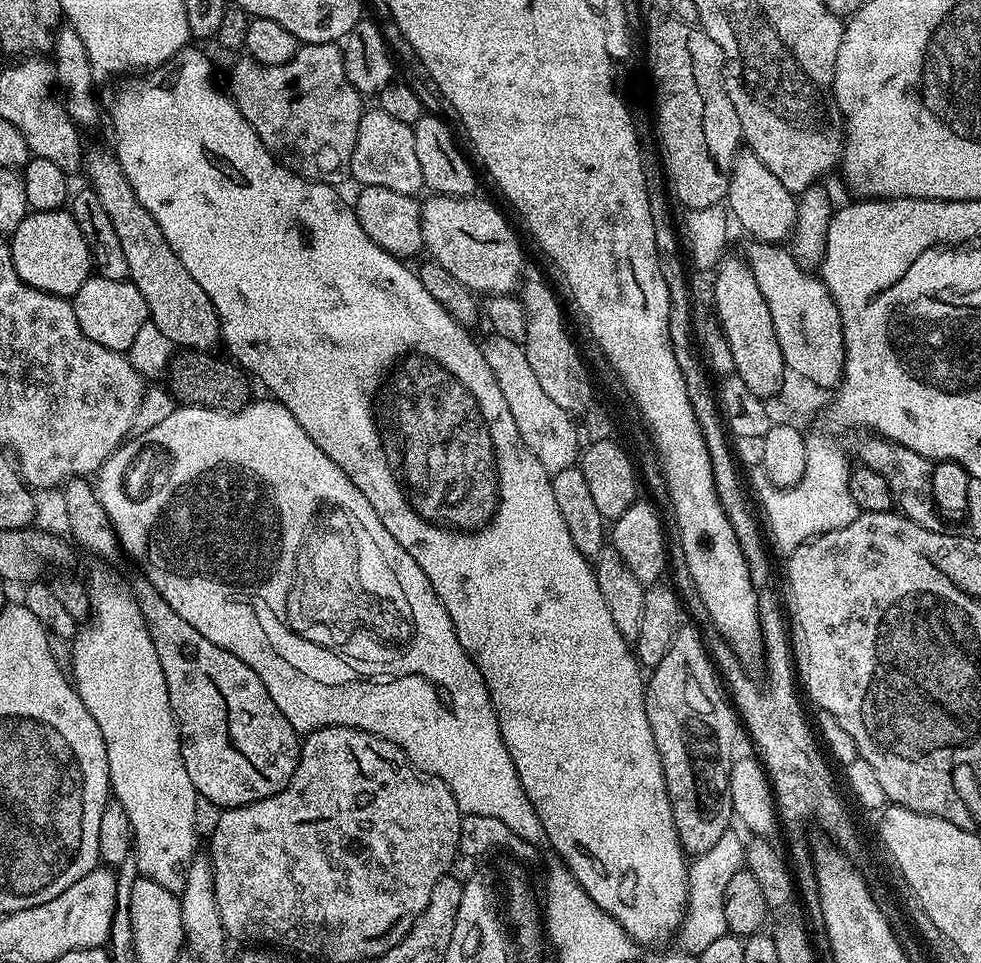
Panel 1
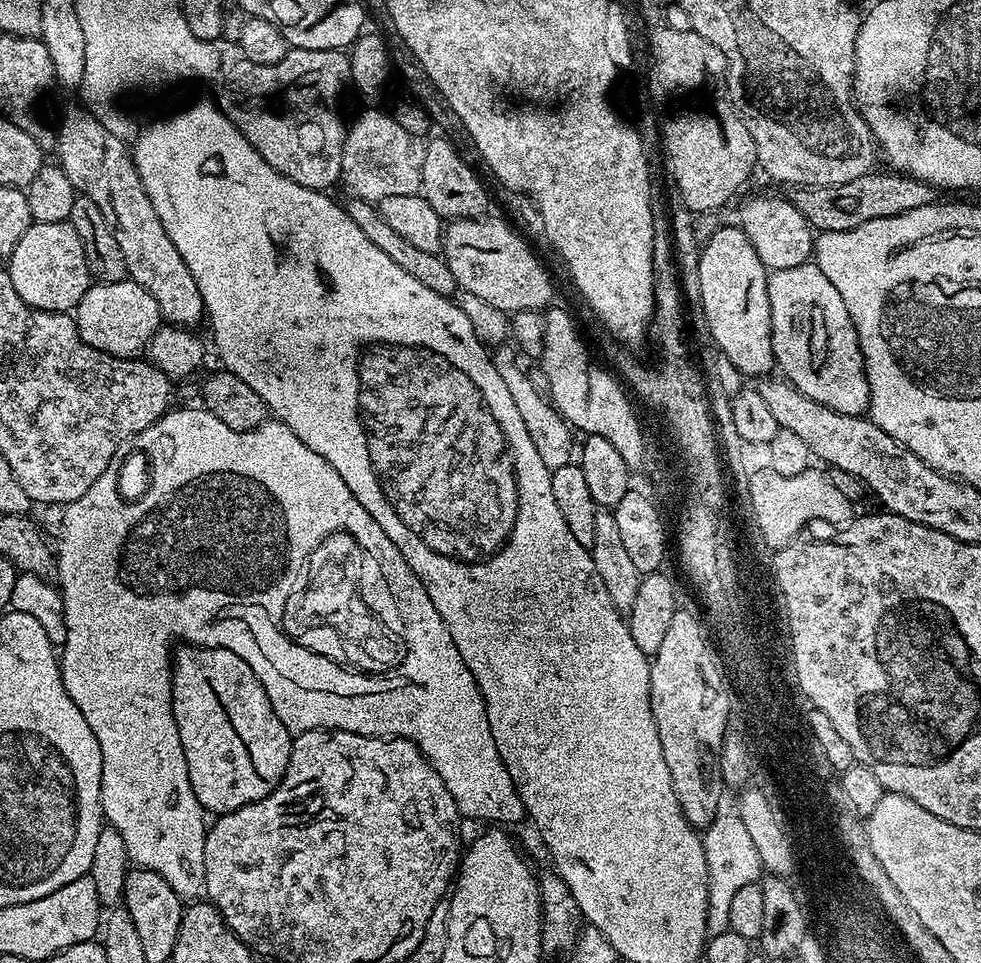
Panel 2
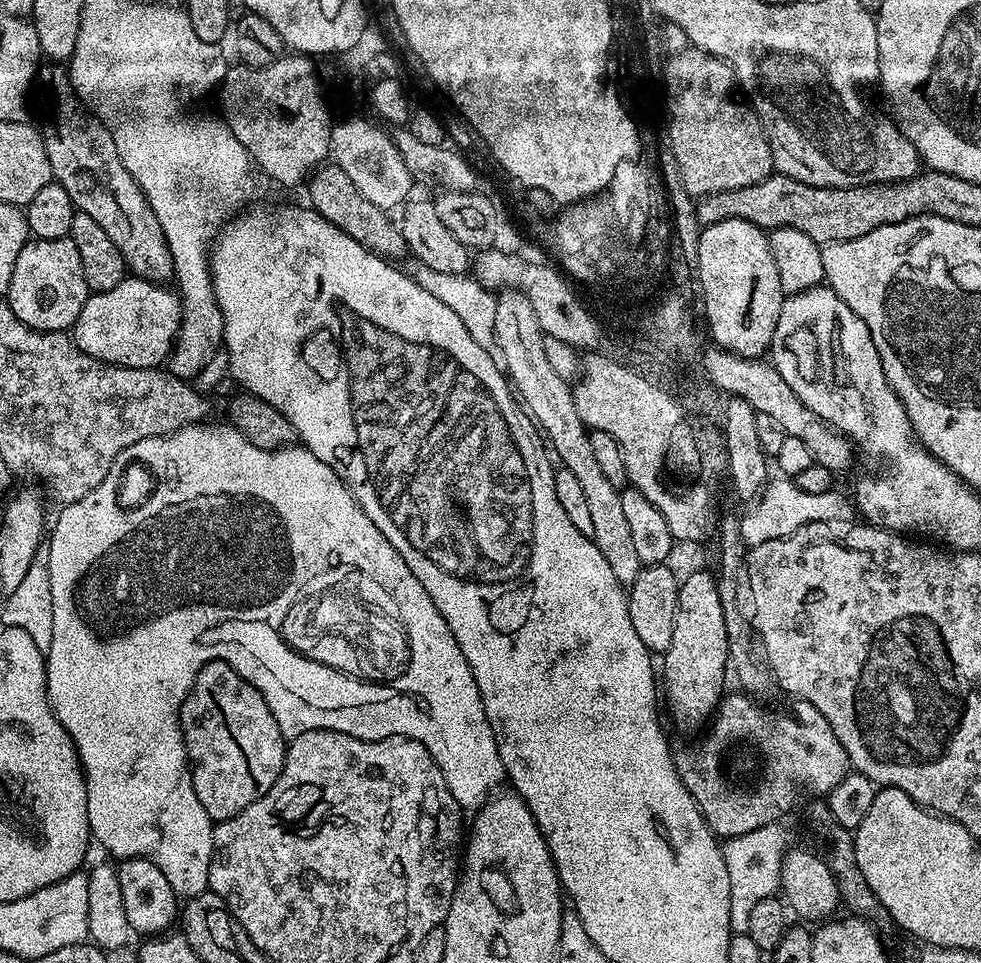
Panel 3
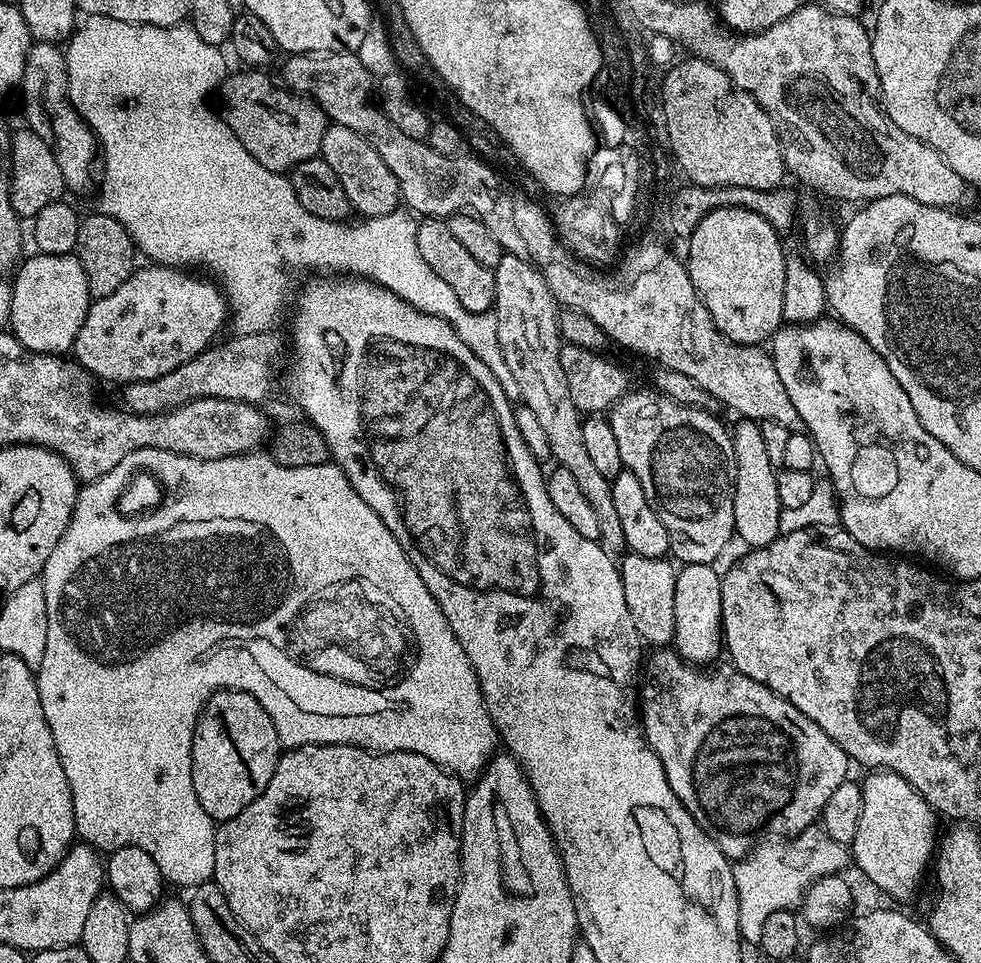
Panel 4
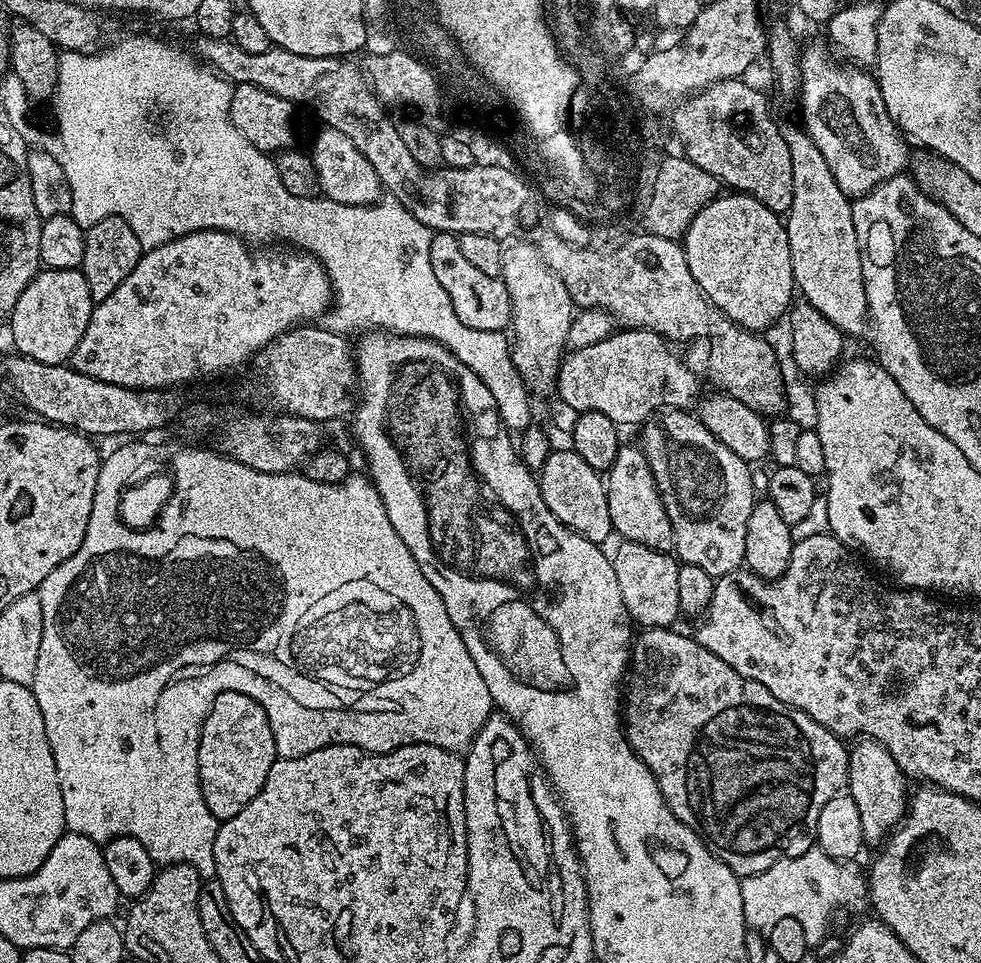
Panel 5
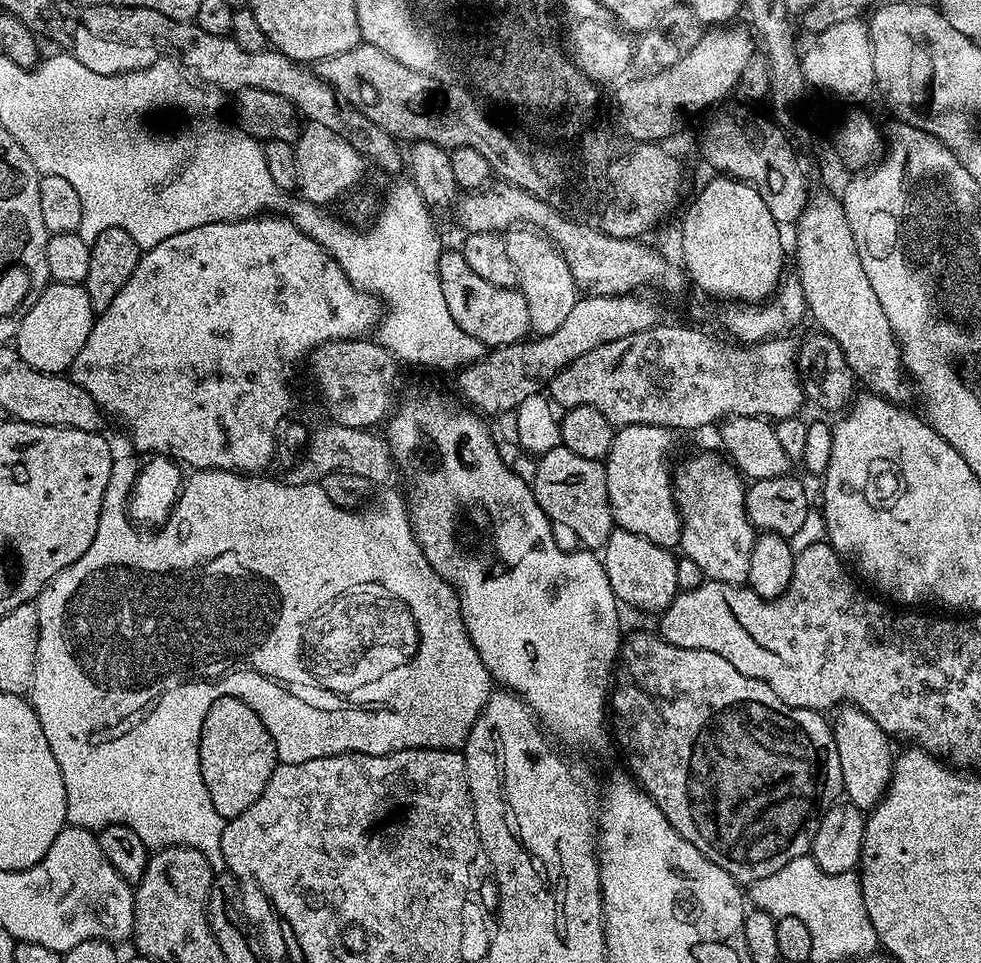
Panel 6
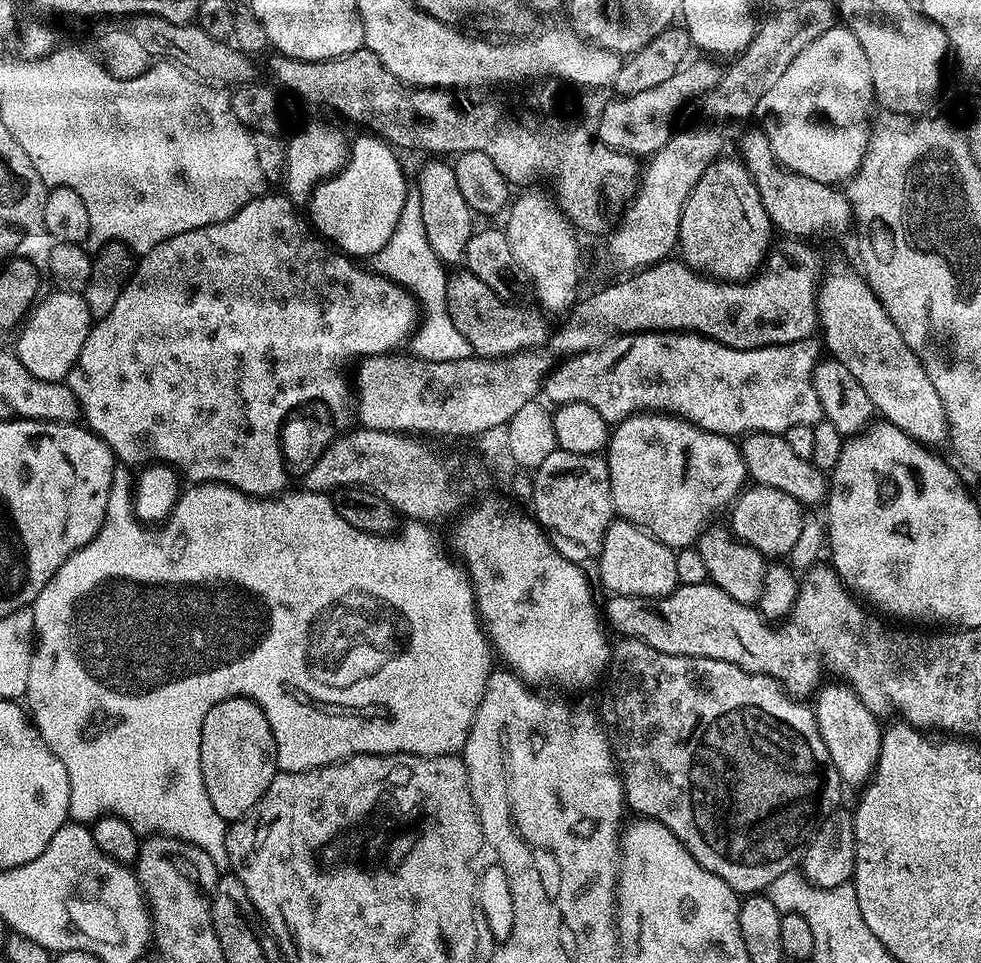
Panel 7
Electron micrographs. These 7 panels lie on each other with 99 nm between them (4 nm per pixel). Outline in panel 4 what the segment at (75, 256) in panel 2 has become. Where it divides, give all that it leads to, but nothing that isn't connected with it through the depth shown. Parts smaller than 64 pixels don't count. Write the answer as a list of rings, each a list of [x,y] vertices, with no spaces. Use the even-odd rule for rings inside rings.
[[[32,254],[15,269],[12,286],[11,335],[32,352],[64,354],[78,338],[88,313],[90,297],[86,274],[75,254]]]

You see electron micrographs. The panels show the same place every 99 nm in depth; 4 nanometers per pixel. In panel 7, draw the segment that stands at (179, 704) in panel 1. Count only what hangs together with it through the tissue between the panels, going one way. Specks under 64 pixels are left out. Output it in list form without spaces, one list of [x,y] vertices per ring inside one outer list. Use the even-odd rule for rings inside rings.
[[[232,696],[228,700],[218,702],[206,714],[206,722],[202,722],[202,782],[206,786],[206,794],[210,794],[210,806],[224,822],[240,820],[266,794],[270,782],[276,777],[276,743],[270,730],[270,722],[266,722],[264,711],[246,696]]]

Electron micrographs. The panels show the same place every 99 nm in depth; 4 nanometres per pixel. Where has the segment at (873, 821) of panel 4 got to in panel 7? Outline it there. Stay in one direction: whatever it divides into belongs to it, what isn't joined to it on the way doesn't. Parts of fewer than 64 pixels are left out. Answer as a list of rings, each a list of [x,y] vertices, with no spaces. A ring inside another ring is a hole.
[[[825,683],[815,693],[814,711],[818,730],[822,734],[822,742],[826,742],[826,750],[830,750],[830,762],[834,762],[841,781],[864,782],[876,771],[876,763],[880,757],[882,724],[876,721],[879,720],[877,713],[871,712],[864,705],[855,689],[847,683],[840,683],[842,684]]]

